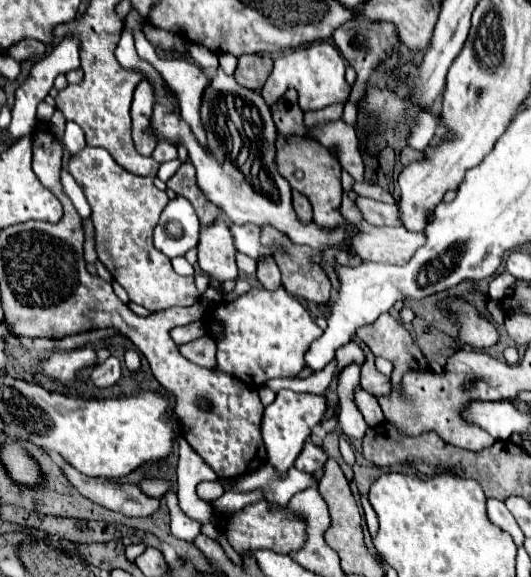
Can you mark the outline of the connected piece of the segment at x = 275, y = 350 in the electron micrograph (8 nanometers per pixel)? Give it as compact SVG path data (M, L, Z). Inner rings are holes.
M283 287L277 291L251 289L233 303L215 305L211 317L225 327L225 337L217 343L217 371L235 375L251 387L263 387L275 377L295 377L305 367L307 347L321 337L309 311Z

